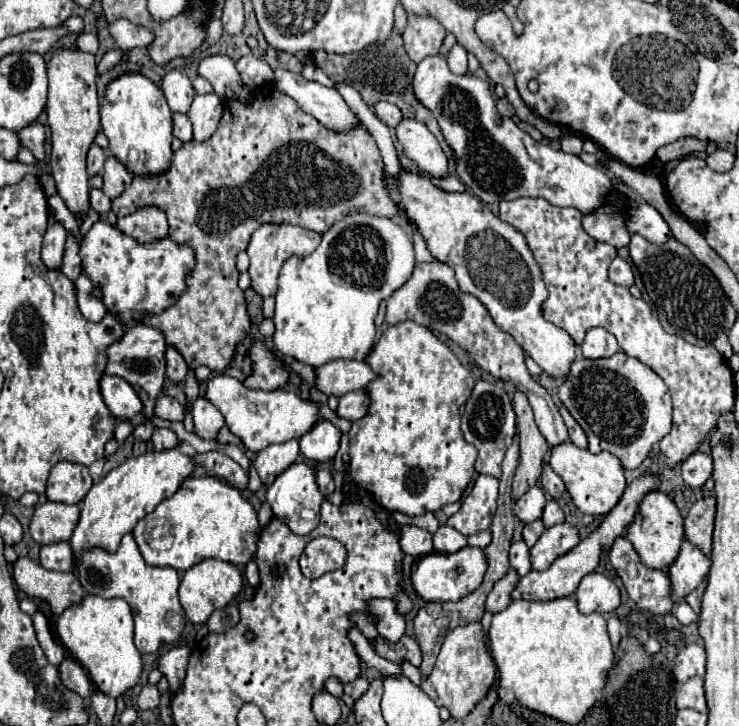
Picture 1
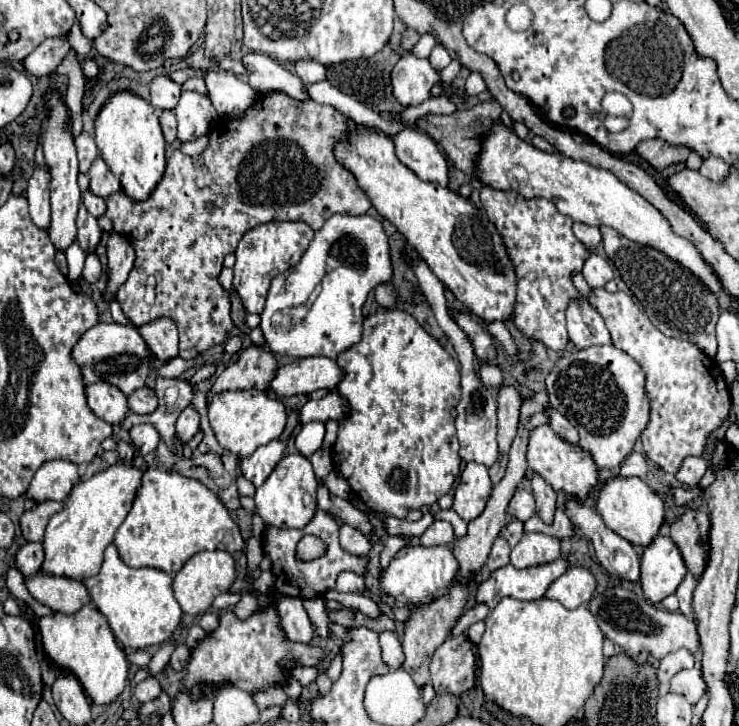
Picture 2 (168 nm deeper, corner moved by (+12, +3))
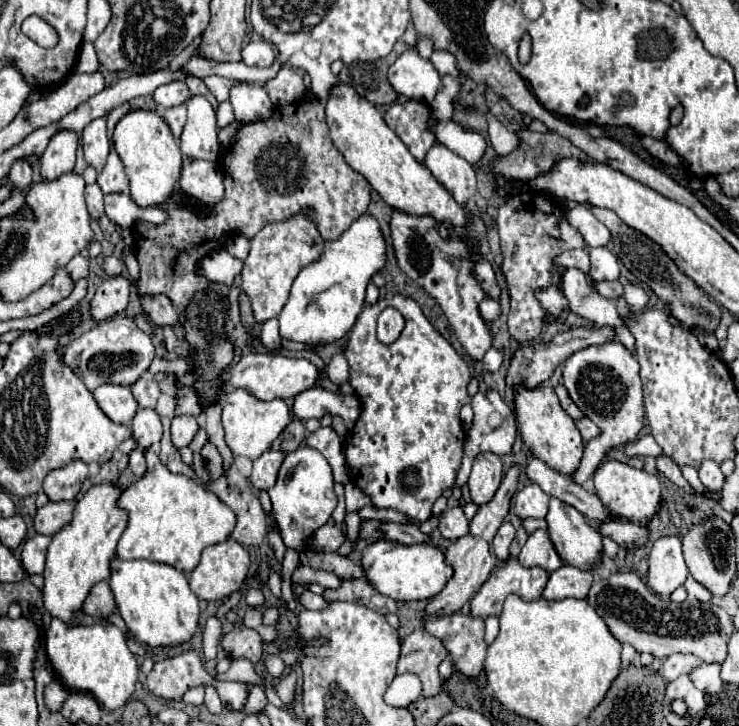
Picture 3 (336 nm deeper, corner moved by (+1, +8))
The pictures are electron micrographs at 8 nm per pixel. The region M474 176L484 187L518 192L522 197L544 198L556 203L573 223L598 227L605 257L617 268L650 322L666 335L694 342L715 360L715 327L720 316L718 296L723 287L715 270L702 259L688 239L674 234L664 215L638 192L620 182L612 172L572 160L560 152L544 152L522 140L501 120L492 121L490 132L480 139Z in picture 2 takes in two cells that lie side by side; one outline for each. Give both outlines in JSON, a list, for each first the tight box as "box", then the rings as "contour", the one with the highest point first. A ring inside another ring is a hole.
[{"box":[472,119,723,295],"contour":[[[500,119],[492,121],[490,132],[480,139],[480,152],[476,156],[473,170],[472,176],[480,180],[484,187],[518,192],[527,199],[551,200],[560,208],[561,214],[569,216],[573,223],[582,223],[598,229],[608,226],[638,245],[660,250],[671,260],[684,266],[685,270],[692,272],[714,295],[722,294],[723,287],[715,270],[702,259],[694,244],[674,234],[660,210],[638,192],[620,182],[608,170],[572,160],[557,151],[548,153],[539,150],[530,144],[528,139],[522,140],[516,136]]]},{"box":[600,226,721,360],"contour":[[[602,226],[600,231],[606,251],[604,256],[618,269],[621,279],[634,294],[639,306],[643,307],[650,322],[666,337],[694,342],[709,358],[715,360],[715,327],[721,309],[718,296],[710,292],[692,272],[685,270],[684,266],[671,260],[664,252],[638,245],[608,226]]]}]

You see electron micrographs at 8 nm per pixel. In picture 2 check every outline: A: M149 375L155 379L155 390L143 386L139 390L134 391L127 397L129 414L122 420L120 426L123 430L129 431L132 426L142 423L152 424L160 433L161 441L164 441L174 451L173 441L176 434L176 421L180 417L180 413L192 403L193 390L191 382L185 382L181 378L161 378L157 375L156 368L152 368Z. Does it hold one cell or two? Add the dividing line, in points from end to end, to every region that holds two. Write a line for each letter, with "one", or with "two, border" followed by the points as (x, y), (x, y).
A: two, border (155, 390), (158, 402), (153, 411), (144, 414), (130, 411)

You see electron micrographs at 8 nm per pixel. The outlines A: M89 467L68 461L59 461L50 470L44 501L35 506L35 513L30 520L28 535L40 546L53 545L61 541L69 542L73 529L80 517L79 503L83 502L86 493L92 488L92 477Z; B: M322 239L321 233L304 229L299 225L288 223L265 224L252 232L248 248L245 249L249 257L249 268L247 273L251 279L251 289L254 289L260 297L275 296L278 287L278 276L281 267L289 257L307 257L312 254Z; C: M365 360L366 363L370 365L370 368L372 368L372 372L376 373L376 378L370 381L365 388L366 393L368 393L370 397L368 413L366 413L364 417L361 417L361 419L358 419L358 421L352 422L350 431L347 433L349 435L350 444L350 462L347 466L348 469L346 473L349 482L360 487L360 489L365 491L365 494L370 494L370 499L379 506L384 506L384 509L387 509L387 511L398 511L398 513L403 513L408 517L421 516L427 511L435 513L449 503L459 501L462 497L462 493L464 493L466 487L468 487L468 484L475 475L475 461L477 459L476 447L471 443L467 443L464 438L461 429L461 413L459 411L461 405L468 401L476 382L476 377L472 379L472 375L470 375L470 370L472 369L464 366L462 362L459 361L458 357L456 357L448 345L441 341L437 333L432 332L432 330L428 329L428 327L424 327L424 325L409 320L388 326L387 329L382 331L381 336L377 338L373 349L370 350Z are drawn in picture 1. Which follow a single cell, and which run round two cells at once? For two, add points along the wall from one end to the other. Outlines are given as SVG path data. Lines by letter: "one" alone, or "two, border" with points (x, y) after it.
A: two, border (44, 499), (64, 502), (66, 504), (77, 504)
B: one
C: one

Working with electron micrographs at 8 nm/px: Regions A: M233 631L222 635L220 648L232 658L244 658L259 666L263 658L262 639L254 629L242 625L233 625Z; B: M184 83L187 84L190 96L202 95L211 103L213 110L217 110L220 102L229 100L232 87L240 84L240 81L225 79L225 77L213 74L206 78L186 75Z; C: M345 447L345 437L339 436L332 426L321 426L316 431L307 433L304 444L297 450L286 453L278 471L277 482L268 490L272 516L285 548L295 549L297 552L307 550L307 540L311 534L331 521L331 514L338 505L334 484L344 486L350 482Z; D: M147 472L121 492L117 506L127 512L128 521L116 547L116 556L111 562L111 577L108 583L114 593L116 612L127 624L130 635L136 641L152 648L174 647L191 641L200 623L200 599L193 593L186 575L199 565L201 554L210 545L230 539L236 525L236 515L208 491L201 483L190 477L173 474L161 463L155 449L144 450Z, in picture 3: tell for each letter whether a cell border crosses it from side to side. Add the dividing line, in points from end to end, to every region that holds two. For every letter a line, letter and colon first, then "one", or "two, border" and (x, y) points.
A: one
B: two, border (204, 78), (203, 82), (219, 102)
C: two, border (304, 444), (306, 443), (316, 448), (325, 457), (331, 467), (331, 473), (335, 482)
D: two, border (116, 555), (120, 559), (144, 558), (164, 562), (171, 564), (184, 574)

